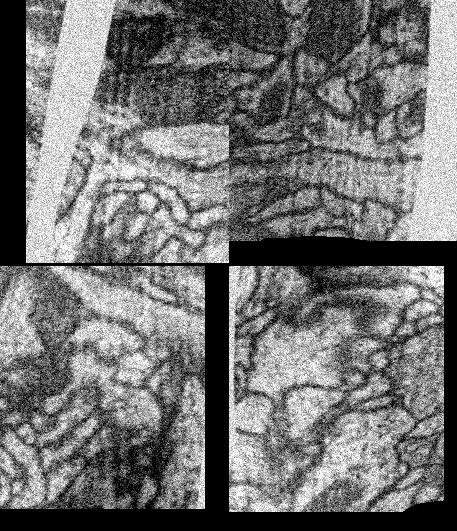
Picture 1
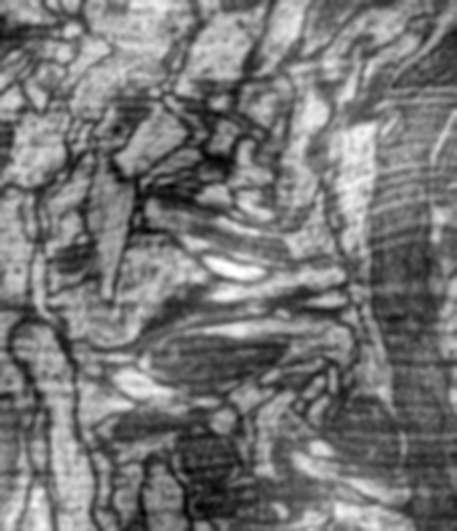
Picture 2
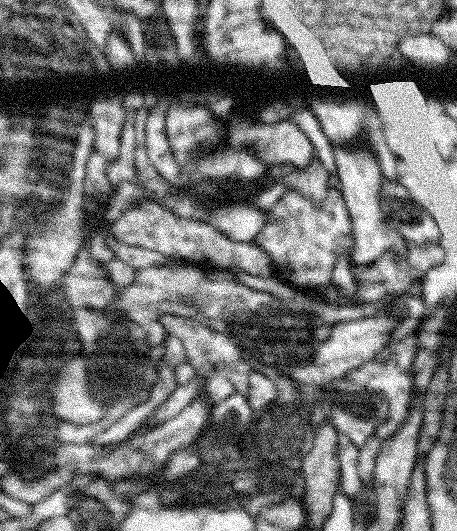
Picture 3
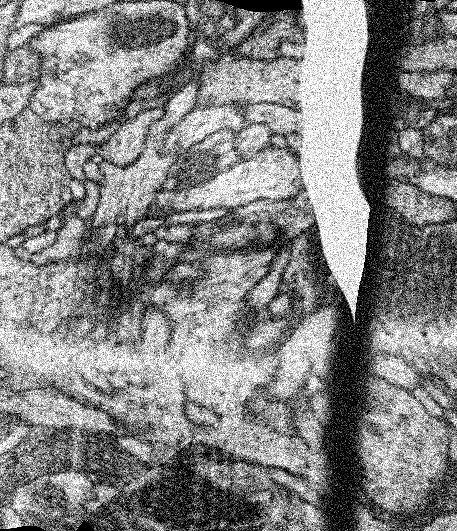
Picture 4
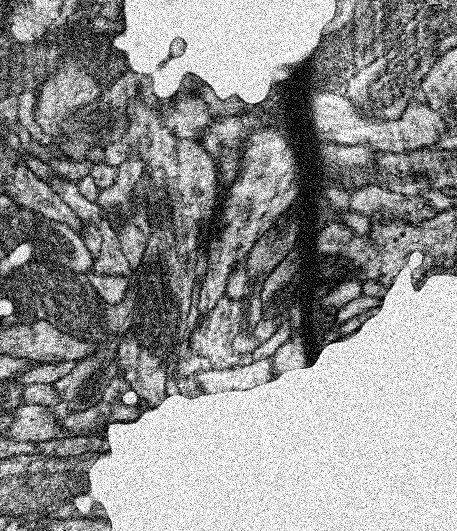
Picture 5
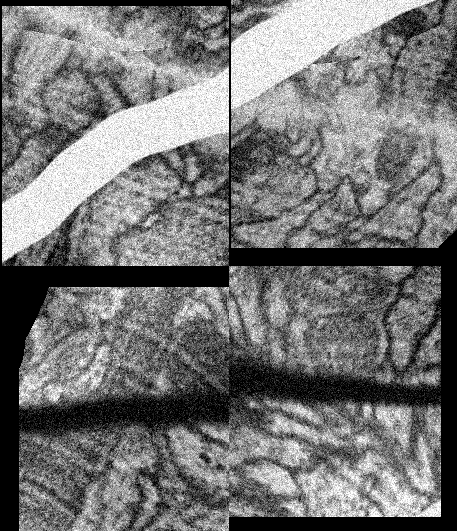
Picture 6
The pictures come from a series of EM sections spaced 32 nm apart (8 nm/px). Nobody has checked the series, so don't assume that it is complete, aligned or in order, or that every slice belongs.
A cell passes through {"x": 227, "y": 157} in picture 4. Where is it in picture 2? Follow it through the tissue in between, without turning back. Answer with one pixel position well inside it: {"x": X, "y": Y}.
{"x": 71, "y": 268}

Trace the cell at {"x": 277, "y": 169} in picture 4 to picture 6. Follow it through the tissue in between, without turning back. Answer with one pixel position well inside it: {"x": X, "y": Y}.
{"x": 361, "y": 42}

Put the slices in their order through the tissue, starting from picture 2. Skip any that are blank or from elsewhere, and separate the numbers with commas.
2, 6, 3, 5, 1, 4

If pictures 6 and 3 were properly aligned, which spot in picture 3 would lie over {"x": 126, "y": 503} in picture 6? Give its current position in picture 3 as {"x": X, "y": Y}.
{"x": 115, "y": 137}

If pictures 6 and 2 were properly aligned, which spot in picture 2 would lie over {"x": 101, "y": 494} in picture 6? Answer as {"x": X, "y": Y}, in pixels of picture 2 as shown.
{"x": 364, "y": 179}

